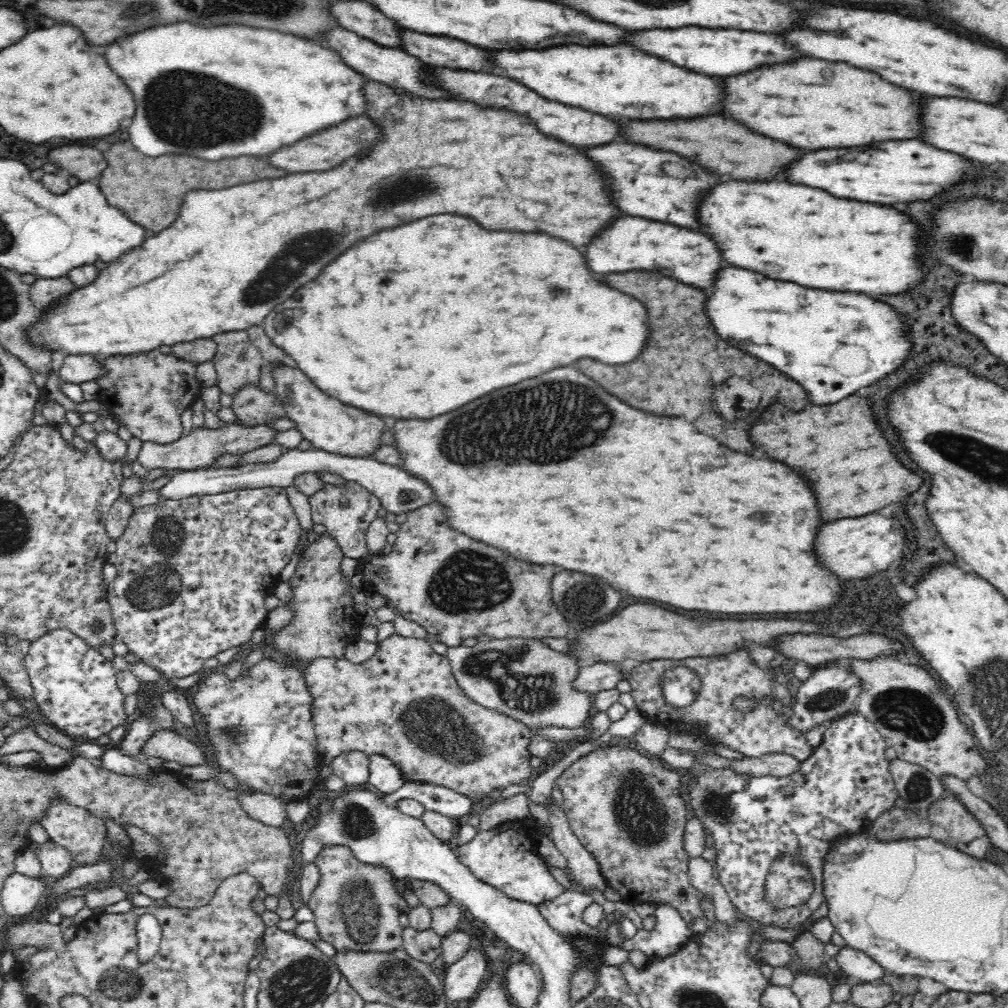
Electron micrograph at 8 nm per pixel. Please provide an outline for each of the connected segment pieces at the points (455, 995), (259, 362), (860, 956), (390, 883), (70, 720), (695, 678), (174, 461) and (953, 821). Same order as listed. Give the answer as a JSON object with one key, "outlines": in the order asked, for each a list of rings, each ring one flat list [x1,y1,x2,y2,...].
{"outlines":[[[470,949,462,958,452,962,444,974,440,997,448,1003,472,998,485,979,487,962,480,949]],[[244,330,214,334,214,365,218,372,216,385,221,395,233,396,244,387,258,387,262,378,264,355,248,339]],[[851,946,840,947,835,958,839,968,844,970,851,980,879,981,884,976,884,969,875,960]],[[325,841,317,850,313,861,318,868,318,884,312,890,307,907,311,912,316,932,320,939,332,944,334,948,375,949,392,951,402,947,403,929,400,926,400,904,397,903,400,892,398,878,384,862,360,861,354,848,348,844,331,844]],[[53,629,32,639,25,656,25,670,32,687,31,696,60,732,77,741,95,742,96,738,125,724,126,694,118,688,116,670,97,648,72,630]],[[690,667,668,668,658,674,660,696,670,707,680,708,696,704,702,685,701,676]],[[225,423,219,429,193,428,189,435,168,444,152,442,151,440,143,442,136,462,147,470,156,470,156,468,173,471,206,469,206,466,212,466,218,458,222,458,226,454,241,455,254,450,254,448,269,445,273,442,275,433,277,432,270,429,266,424,246,426,244,424]],[[945,794,943,798,932,803,927,811,927,818,931,824,944,828,950,841,968,843,986,834,982,825,976,822,976,819,951,794]]]}

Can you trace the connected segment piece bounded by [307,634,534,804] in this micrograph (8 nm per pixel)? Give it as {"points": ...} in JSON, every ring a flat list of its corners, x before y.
{"points":[[394,634,389,636,387,640,381,640,377,652,370,660,366,660,364,664,353,664,342,657,316,658,308,662,308,664,307,684,310,685,311,693,315,697,316,737,319,740,319,751,323,753,325,764,330,765,332,756,336,756,340,752,346,752,346,750,362,750,370,755,383,754,391,758,395,765,402,769,407,780,433,782,462,794,473,794,475,796,474,802,479,804,481,803,477,801,484,799,484,795,494,788,500,787,501,790,504,790,509,783,520,783,526,777,529,780,532,778,533,775,529,774,530,767,528,767,528,762,531,759,528,752,528,742,530,742,530,738,534,734,523,723,514,720,512,717,474,703,472,700,464,698,464,695,460,695,460,691,456,688,456,683,453,682,449,661,446,656,436,654,428,641,422,638,402,637]]}

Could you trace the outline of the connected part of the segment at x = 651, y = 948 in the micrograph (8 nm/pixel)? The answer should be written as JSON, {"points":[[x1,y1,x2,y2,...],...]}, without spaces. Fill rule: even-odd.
{"points":[[669,902,655,904,653,916,656,923,652,930,640,929,631,939,625,938,619,948,631,951,632,948,643,951,648,957,664,956,676,952,694,934,689,923,680,911]]}

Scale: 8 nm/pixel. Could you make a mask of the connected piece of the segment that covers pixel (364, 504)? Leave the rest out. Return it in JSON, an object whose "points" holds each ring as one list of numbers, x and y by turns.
{"points":[[348,480,340,486,323,483,316,492,308,496,313,524,322,524,328,538,336,543,342,556,360,559,370,553,367,532,370,522,376,518,381,500,374,492,355,480]]}

